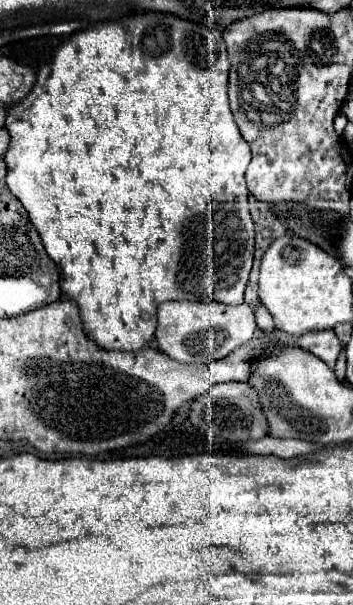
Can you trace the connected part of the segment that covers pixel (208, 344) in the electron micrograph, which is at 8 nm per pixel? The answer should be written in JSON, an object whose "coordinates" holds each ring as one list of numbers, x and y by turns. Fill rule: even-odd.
{"coordinates":[[163,302,157,306,155,342,163,354,177,362,211,362,225,358,253,338,255,318,249,304,227,306,219,302]]}

